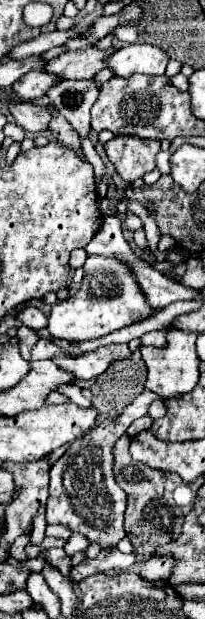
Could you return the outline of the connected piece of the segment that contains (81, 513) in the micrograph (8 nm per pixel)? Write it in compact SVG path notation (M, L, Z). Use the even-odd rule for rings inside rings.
M144 390L136 396L126 410L120 414L116 422L102 422L86 436L74 440L64 456L54 462L50 470L50 498L46 502L46 520L48 524L62 524L70 528L74 534L82 534L90 544L100 544L100 550L112 550L118 546L122 538L126 538L124 530L124 510L126 510L126 494L116 486L112 476L112 446L116 440L126 434L128 426L148 412L150 402L154 402L158 394Z

